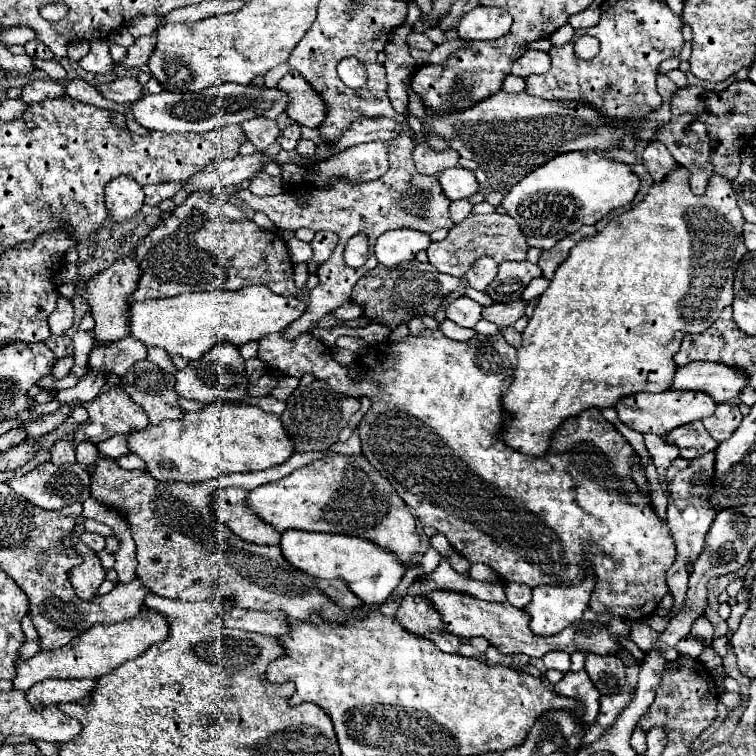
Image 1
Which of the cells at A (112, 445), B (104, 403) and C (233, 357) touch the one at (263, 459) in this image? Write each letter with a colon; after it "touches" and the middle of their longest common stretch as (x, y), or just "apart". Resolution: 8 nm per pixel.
A: touches (127, 444)
B: touches (139, 429)
C: touches (223, 401)

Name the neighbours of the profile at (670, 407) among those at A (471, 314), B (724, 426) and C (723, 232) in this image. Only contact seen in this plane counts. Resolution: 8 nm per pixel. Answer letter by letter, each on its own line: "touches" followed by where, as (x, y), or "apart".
A: apart
B: touches (711, 413)
C: touches (642, 392)

